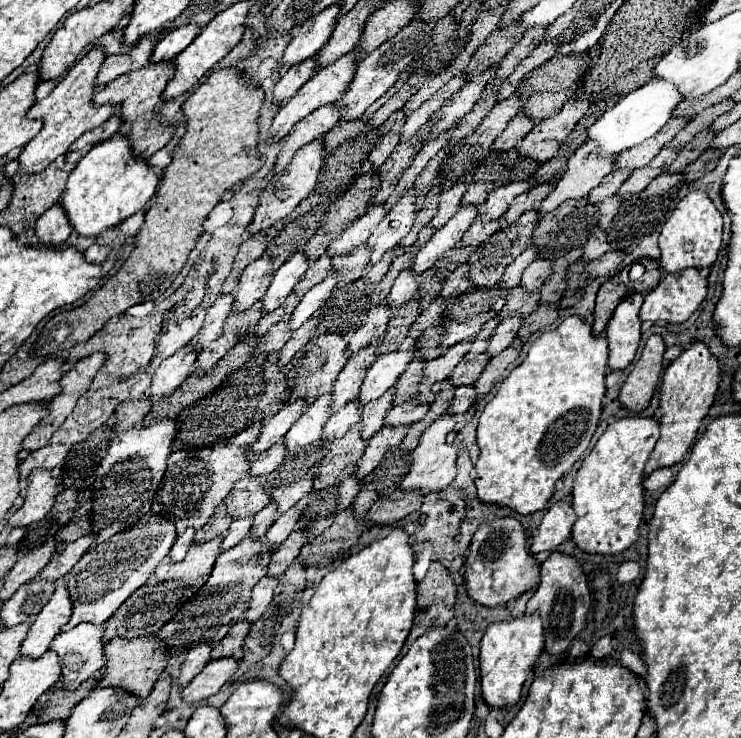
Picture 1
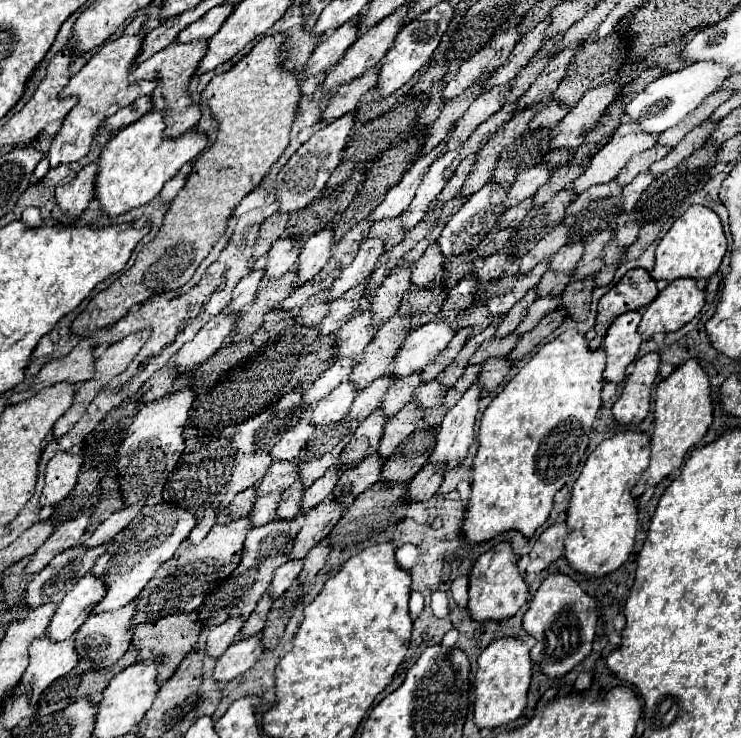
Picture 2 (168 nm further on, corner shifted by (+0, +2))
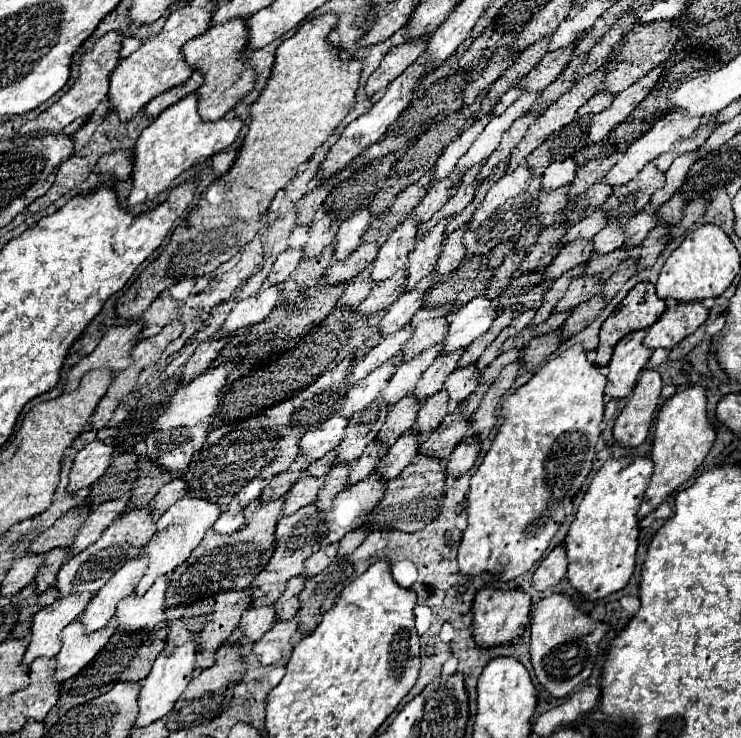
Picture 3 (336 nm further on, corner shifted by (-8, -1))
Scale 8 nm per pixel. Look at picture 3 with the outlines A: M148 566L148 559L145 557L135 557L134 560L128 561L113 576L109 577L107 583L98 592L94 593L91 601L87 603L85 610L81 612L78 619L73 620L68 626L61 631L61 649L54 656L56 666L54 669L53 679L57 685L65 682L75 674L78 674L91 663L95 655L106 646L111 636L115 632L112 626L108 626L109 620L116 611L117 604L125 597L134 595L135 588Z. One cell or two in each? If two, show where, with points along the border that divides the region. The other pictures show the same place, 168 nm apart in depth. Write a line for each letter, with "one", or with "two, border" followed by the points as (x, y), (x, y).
A: two, border (78, 619), (81, 626), (87, 632), (94, 631), (105, 625), (107, 626)

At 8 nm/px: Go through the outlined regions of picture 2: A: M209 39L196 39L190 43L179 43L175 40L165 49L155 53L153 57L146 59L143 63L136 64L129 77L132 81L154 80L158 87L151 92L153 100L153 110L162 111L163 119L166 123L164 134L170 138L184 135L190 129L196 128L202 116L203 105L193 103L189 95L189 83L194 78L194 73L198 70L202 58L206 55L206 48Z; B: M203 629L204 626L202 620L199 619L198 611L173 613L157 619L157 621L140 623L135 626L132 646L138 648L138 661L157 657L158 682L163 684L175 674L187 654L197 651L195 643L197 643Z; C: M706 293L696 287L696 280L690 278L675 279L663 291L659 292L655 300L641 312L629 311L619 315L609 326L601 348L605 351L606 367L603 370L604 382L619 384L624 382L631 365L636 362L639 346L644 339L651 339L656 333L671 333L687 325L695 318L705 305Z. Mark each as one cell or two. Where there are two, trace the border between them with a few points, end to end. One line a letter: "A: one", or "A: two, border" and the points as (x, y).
A: one
B: one
C: two, border (641, 312), (637, 331), (644, 338)

